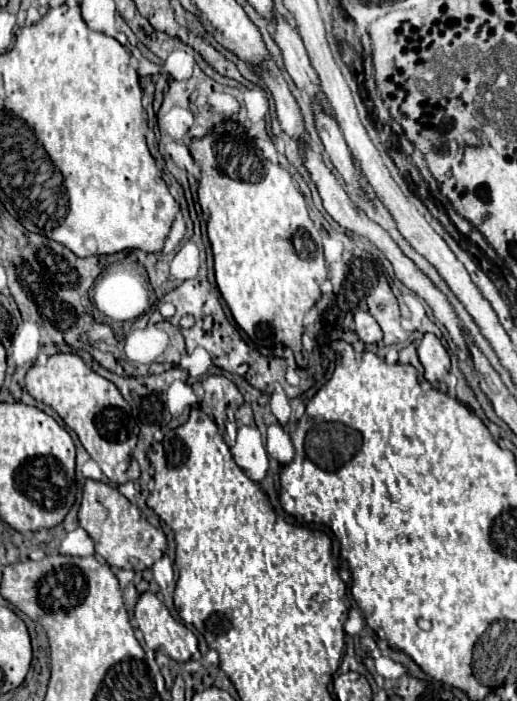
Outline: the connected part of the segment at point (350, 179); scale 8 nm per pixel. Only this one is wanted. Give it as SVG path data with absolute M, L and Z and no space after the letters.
M313 109L313 113L315 113L315 127L321 135L321 141L325 145L325 151L329 153L331 163L335 165L335 169L341 173L341 177L349 187L363 193L363 185L359 183L359 173L353 165L353 157L339 131L337 121L333 117L325 117L325 113L317 113L317 109Z

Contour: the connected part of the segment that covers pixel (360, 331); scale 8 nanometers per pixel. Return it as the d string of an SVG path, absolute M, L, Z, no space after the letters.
M357 311L355 313L355 333L359 335L359 339L363 343L377 343L383 339L383 331L379 327L379 323L365 311Z

